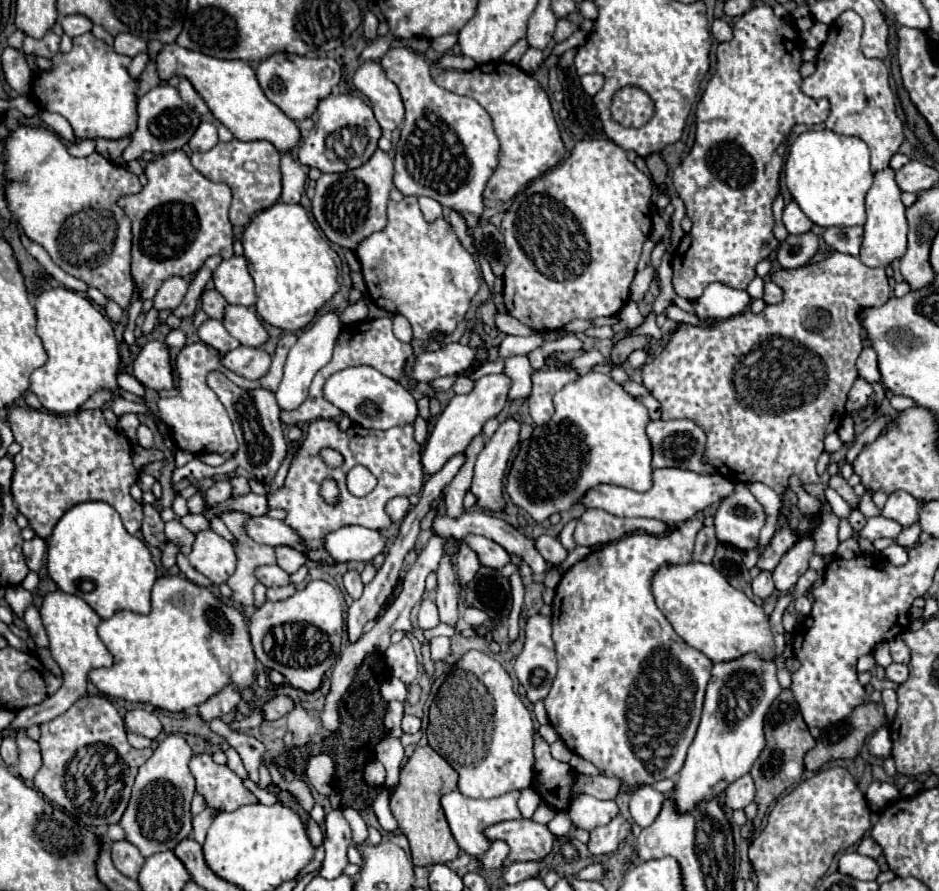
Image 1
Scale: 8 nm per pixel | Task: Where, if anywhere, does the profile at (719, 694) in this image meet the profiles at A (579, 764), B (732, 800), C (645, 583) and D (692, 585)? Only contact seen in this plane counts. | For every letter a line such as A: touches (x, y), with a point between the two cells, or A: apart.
A: apart
B: touches (734, 780)
C: touches (699, 721)
D: touches (746, 654)

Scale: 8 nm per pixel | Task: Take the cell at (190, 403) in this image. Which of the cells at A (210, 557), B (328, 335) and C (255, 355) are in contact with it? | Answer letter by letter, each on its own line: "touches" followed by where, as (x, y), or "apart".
A: apart
B: touches (284, 363)
C: touches (240, 374)

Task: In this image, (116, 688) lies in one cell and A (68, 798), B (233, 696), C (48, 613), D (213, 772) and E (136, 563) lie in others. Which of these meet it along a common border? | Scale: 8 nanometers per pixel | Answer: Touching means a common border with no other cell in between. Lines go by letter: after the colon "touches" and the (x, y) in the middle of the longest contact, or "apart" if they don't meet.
A: touches (106, 696)
B: touches (219, 692)
C: touches (104, 647)
D: apart
E: touches (136, 612)

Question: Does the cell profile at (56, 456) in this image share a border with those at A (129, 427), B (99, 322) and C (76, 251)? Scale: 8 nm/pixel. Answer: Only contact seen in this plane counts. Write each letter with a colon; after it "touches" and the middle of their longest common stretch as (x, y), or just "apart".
A: touches (125, 436)
B: touches (60, 414)
C: apart

